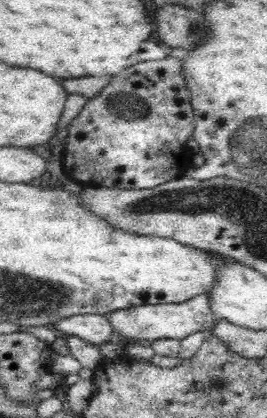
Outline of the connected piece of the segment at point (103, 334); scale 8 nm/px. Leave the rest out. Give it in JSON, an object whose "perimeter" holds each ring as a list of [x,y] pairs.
{"perimeter":[[[72,315],[62,321],[56,321],[52,327],[66,335],[81,337],[92,344],[104,344],[112,335],[112,326],[108,324],[106,315]]]}

